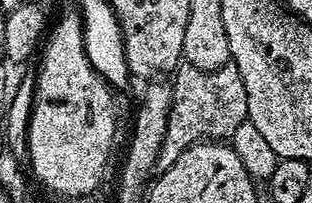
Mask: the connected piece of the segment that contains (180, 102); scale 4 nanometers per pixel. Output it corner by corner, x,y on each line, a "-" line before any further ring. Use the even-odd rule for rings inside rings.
183,64
174,71
175,82
170,83
171,107
165,124
165,132
161,140
159,154
155,160
155,170
162,172
169,169
191,146
204,140
222,142
242,128
248,121
247,97
245,84
241,80
241,72
233,64
216,70
202,70

